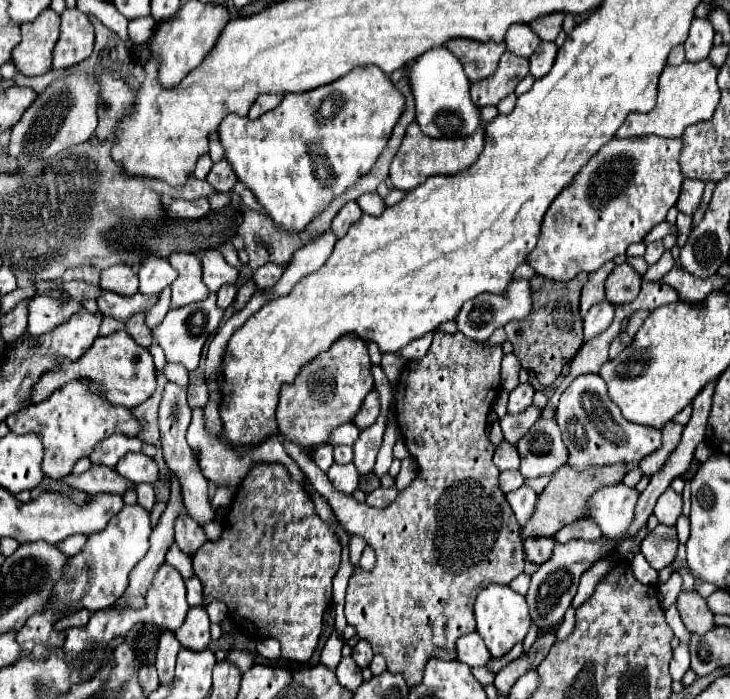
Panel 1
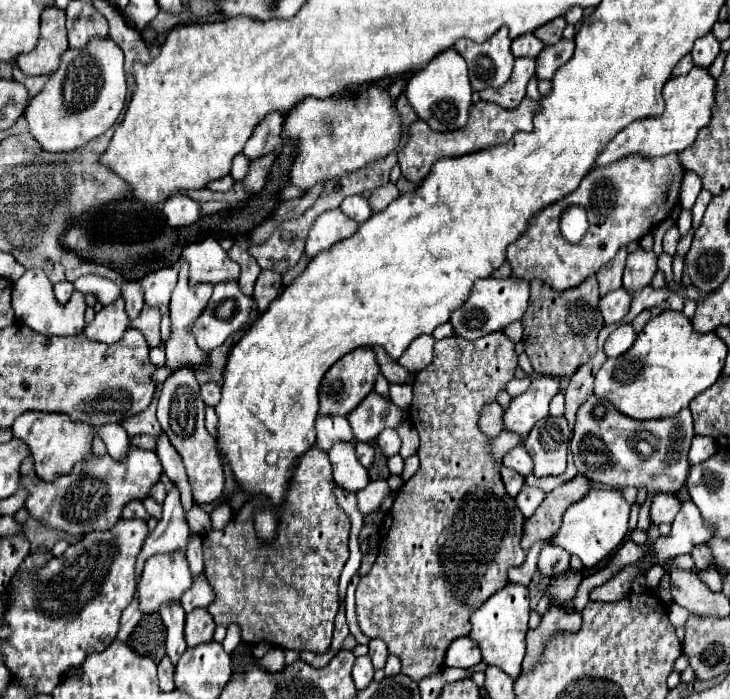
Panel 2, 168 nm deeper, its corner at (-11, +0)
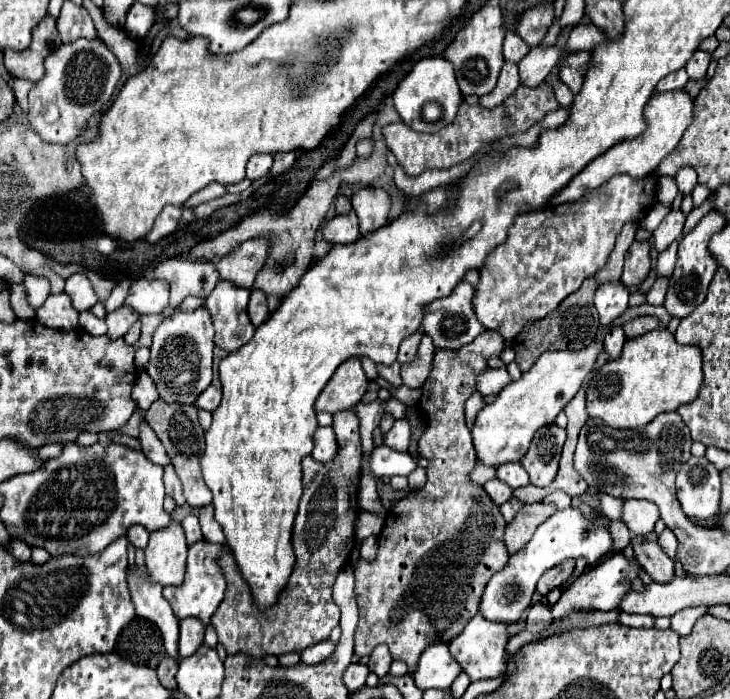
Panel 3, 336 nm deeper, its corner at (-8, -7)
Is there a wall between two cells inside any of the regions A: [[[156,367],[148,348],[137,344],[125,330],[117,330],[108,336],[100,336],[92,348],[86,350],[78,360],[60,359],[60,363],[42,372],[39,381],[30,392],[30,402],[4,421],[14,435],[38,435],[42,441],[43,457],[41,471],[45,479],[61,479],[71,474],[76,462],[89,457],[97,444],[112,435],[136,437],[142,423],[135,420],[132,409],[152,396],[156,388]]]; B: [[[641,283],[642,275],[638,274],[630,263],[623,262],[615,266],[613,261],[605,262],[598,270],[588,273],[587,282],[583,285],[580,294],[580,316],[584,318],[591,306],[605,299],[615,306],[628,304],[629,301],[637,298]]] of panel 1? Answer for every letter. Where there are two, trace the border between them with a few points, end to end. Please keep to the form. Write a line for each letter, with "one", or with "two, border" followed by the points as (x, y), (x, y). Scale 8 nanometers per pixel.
A: two, border (29, 405), (45, 399), (68, 381), (84, 379), (106, 401), (131, 409)
B: two, border (615, 266), (608, 273), (604, 284), (606, 298)

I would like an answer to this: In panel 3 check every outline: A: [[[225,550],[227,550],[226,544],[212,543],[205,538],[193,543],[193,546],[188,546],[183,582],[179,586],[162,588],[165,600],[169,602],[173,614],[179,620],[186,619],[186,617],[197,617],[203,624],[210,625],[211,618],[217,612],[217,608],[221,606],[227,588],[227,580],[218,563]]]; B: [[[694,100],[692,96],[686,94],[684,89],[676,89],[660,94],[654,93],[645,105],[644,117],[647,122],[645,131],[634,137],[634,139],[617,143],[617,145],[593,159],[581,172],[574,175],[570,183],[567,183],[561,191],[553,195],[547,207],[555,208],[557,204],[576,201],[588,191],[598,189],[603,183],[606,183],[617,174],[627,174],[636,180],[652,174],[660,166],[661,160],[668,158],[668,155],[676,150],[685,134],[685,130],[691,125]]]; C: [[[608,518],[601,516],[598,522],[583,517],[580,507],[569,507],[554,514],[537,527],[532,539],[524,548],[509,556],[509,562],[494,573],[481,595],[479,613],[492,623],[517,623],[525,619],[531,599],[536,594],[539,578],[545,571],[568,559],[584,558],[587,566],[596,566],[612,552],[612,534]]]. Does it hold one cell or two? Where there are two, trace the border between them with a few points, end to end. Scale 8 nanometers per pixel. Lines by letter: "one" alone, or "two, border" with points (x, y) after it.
A: one
B: one
C: one

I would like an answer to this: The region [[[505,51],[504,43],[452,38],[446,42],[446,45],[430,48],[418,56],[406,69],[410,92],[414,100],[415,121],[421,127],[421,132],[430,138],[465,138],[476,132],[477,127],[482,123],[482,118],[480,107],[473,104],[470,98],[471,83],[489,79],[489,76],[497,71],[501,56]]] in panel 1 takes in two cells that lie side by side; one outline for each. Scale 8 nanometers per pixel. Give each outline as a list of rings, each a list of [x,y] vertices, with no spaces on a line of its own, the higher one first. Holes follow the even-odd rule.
[[[452,38],[446,42],[446,47],[461,62],[469,83],[489,79],[497,71],[501,56],[506,51],[504,43],[466,38]]]
[[[446,45],[430,48],[406,68],[414,100],[415,121],[430,138],[465,138],[477,131],[482,118],[480,107],[470,98],[471,83],[457,56]]]

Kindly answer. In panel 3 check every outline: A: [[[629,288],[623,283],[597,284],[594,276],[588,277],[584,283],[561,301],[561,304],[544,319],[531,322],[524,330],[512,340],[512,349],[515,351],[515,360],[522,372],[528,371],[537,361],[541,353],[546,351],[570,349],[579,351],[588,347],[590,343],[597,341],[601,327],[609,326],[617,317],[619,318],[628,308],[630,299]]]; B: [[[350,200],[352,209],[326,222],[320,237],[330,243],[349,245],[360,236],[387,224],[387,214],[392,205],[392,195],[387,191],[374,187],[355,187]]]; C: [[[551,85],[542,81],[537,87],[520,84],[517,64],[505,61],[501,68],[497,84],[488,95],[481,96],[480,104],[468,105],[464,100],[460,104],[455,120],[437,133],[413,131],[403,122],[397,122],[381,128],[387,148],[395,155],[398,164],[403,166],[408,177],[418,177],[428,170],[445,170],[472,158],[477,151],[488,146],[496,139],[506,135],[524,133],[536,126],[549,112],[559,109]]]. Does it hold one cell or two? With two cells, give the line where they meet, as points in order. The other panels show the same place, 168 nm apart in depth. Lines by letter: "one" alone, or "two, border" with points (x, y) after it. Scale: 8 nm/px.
A: two, border (598, 284), (594, 291), (592, 302), (601, 326)
B: two, border (352, 208), (358, 220), (360, 235)
C: two, border (520, 84), (507, 98), (491, 108), (479, 104)

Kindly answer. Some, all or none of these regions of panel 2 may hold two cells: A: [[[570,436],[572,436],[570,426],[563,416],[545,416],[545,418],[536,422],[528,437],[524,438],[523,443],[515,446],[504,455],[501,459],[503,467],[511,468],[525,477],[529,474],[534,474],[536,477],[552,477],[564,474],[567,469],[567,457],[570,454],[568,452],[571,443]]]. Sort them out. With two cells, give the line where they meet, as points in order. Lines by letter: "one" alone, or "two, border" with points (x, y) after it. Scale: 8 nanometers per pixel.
A: two, border (523, 443), (523, 447), (531, 458), (533, 473)

